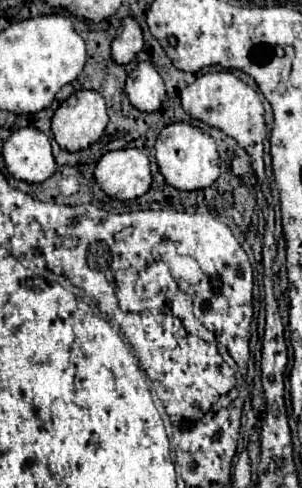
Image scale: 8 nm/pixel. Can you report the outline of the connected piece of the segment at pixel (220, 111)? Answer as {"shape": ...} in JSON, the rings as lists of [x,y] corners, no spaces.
{"shape":[[[229,71],[221,73],[207,73],[201,75],[195,83],[181,91],[181,105],[187,115],[199,119],[207,125],[213,125],[233,137],[253,161],[263,161],[263,141],[265,141],[265,109],[259,101],[255,89],[243,83]]]}

